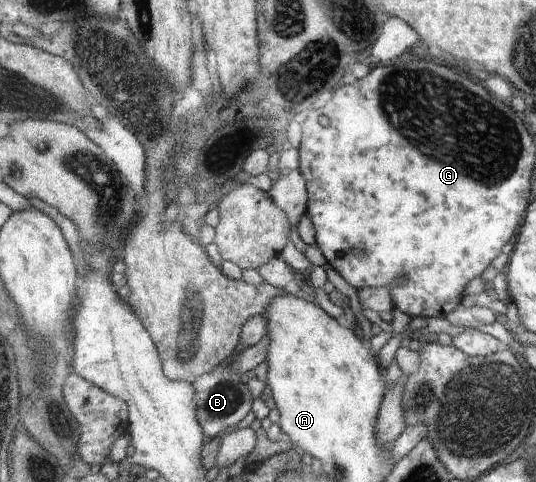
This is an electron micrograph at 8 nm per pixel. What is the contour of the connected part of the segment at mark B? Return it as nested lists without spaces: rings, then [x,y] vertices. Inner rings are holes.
[[[230,359],[192,383],[196,399],[196,419],[201,425],[202,433],[210,440],[237,427],[252,409],[253,399],[248,385],[241,381],[240,373],[232,369],[232,365],[234,361]]]

